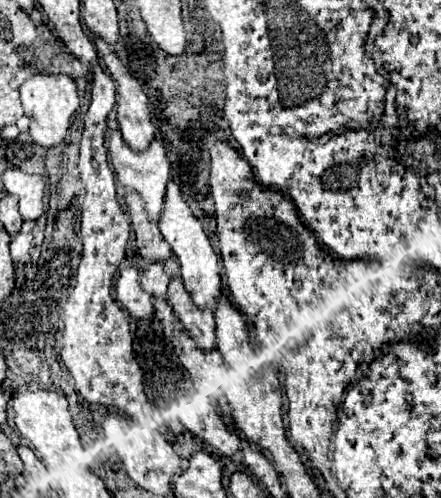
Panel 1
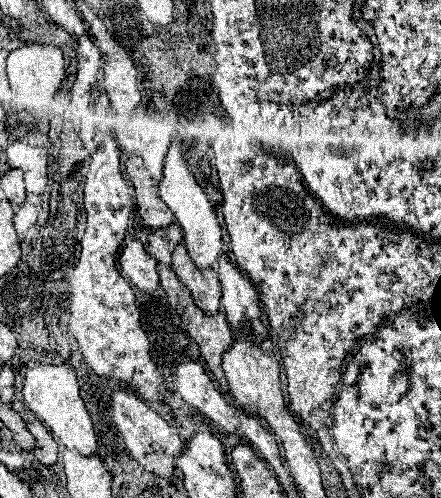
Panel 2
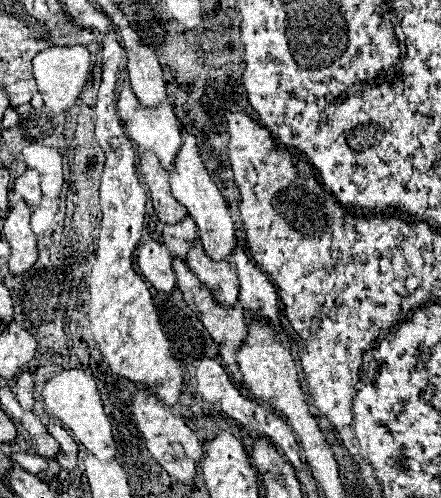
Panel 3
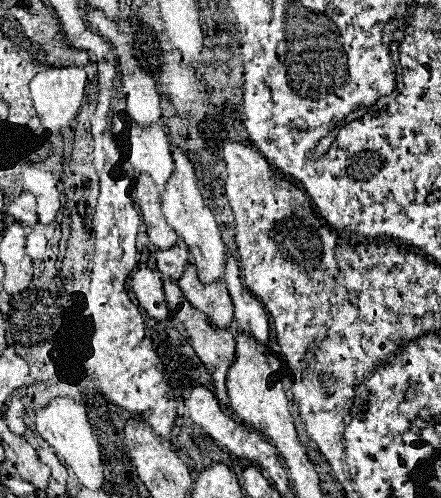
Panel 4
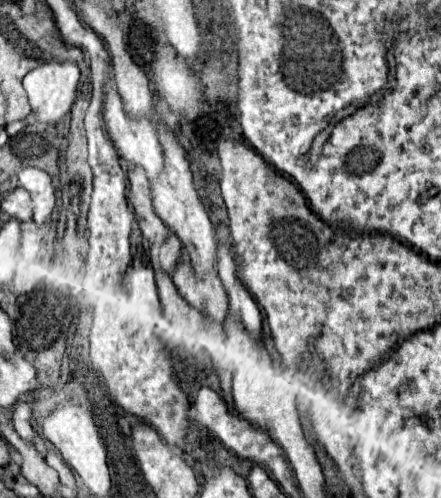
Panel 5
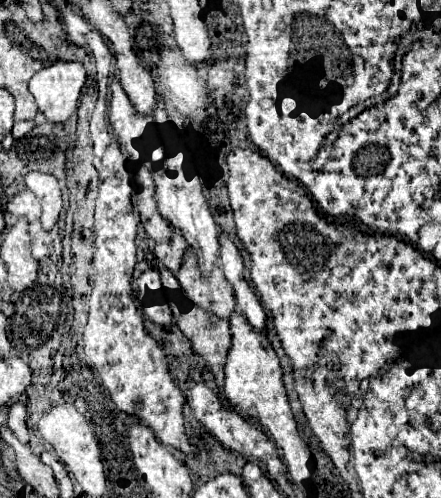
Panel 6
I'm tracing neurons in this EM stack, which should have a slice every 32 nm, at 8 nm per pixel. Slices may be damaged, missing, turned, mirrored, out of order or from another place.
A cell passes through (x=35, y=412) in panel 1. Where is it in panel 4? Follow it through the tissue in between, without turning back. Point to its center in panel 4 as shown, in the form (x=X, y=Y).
(x=64, y=424)

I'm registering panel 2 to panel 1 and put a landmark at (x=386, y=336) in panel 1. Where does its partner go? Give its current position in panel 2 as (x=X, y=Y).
(x=383, y=308)

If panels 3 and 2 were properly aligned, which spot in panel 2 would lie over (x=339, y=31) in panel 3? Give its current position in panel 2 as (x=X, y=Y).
(x=313, y=33)

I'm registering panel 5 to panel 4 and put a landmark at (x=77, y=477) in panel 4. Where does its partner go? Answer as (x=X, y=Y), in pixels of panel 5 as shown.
(x=83, y=480)

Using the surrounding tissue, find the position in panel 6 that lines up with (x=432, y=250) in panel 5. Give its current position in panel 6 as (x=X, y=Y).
(x=438, y=253)

